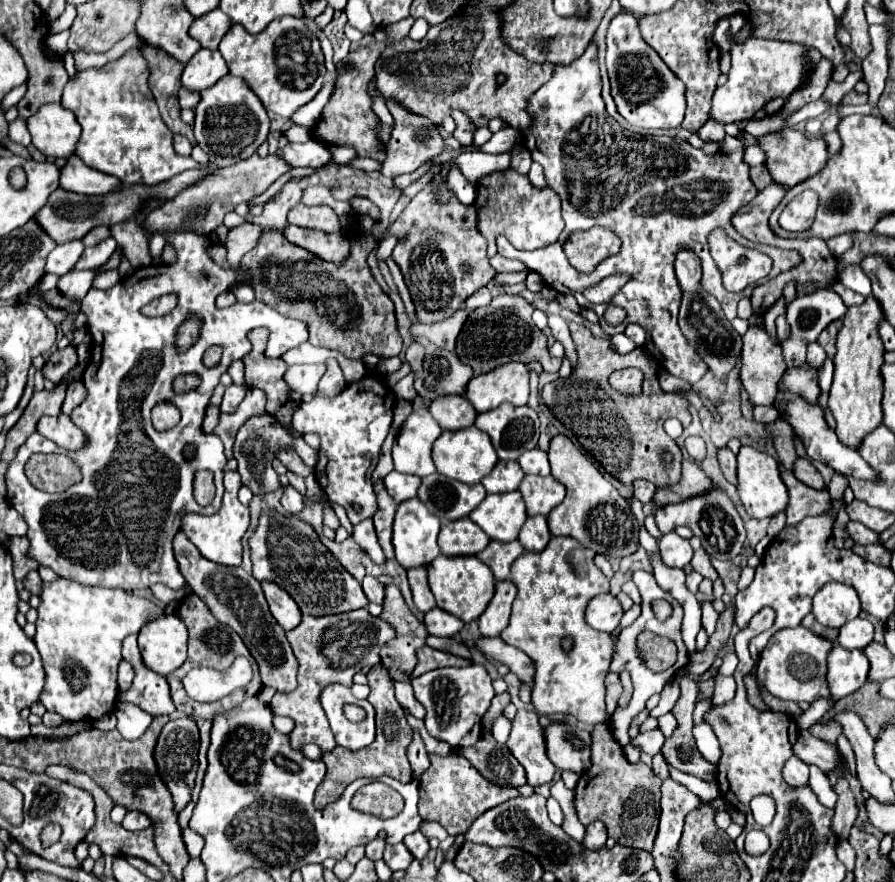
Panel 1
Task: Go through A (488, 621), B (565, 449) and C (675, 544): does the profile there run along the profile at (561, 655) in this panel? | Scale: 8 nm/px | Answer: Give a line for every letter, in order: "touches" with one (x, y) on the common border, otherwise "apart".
A: touches (511, 606)
B: touches (576, 540)
C: apart

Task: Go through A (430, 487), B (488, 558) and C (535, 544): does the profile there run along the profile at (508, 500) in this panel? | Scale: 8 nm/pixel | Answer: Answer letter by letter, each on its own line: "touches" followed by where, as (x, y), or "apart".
A: touches (477, 504)
B: touches (503, 541)
C: touches (522, 528)

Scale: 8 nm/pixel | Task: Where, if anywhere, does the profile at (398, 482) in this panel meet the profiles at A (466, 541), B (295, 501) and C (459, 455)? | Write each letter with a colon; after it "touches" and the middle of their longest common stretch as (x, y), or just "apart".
A: apart
B: apart
C: apart

